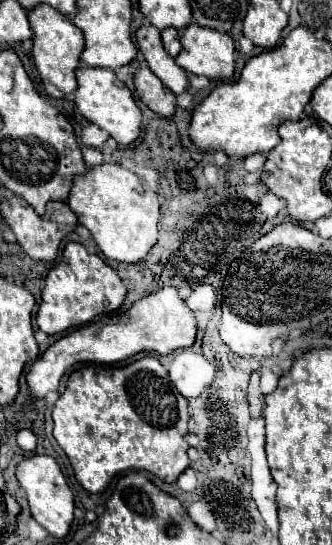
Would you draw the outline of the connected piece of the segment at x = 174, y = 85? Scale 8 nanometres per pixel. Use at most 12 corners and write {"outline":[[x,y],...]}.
{"outline":[[154,26],[136,32],[150,70],[176,96],[188,90],[188,74],[164,50]]}

